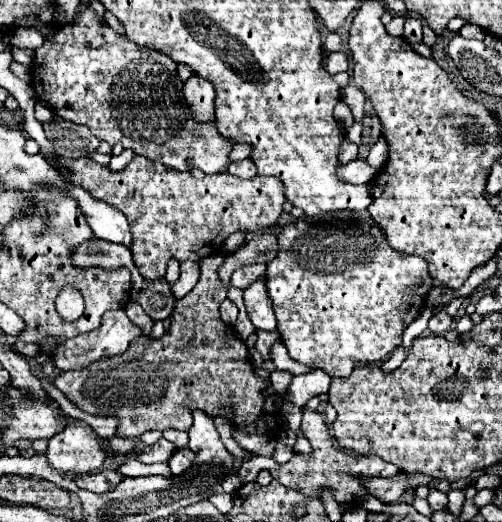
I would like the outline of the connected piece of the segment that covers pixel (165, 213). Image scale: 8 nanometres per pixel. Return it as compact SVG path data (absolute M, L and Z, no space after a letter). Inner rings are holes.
M54 154L54 160L56 160L56 162L50 162L50 164L52 164L58 172L60 172L60 168L68 168L68 170L70 170L68 180L72 180L72 184L82 184L82 188L84 188L90 196L96 196L96 200L104 200L104 202L108 202L108 204L114 206L114 208L126 208L126 218L128 218L128 222L130 222L132 236L134 236L134 248L138 248L142 260L154 260L154 264L160 266L160 268L164 268L164 272L166 272L168 260L172 260L172 258L178 260L178 262L184 262L184 260L202 260L204 256L216 254L218 248L224 246L224 242L226 242L226 238L228 238L230 234L234 234L234 232L238 232L238 230L260 232L262 228L270 228L272 224L276 224L276 220L278 220L280 214L282 214L284 184L280 184L280 180L276 180L274 176L254 176L252 180L242 180L242 178L236 178L236 176L232 176L232 174L226 172L226 174L210 174L210 176L204 176L202 180L198 180L198 178L194 178L190 172L176 172L176 170L172 170L172 168L160 164L160 162L154 162L154 160L150 160L150 158L144 158L144 156L134 156L134 160L132 160L124 170L120 170L120 172L112 172L108 166L100 166L100 164L96 164L92 158L66 160L66 158Z

